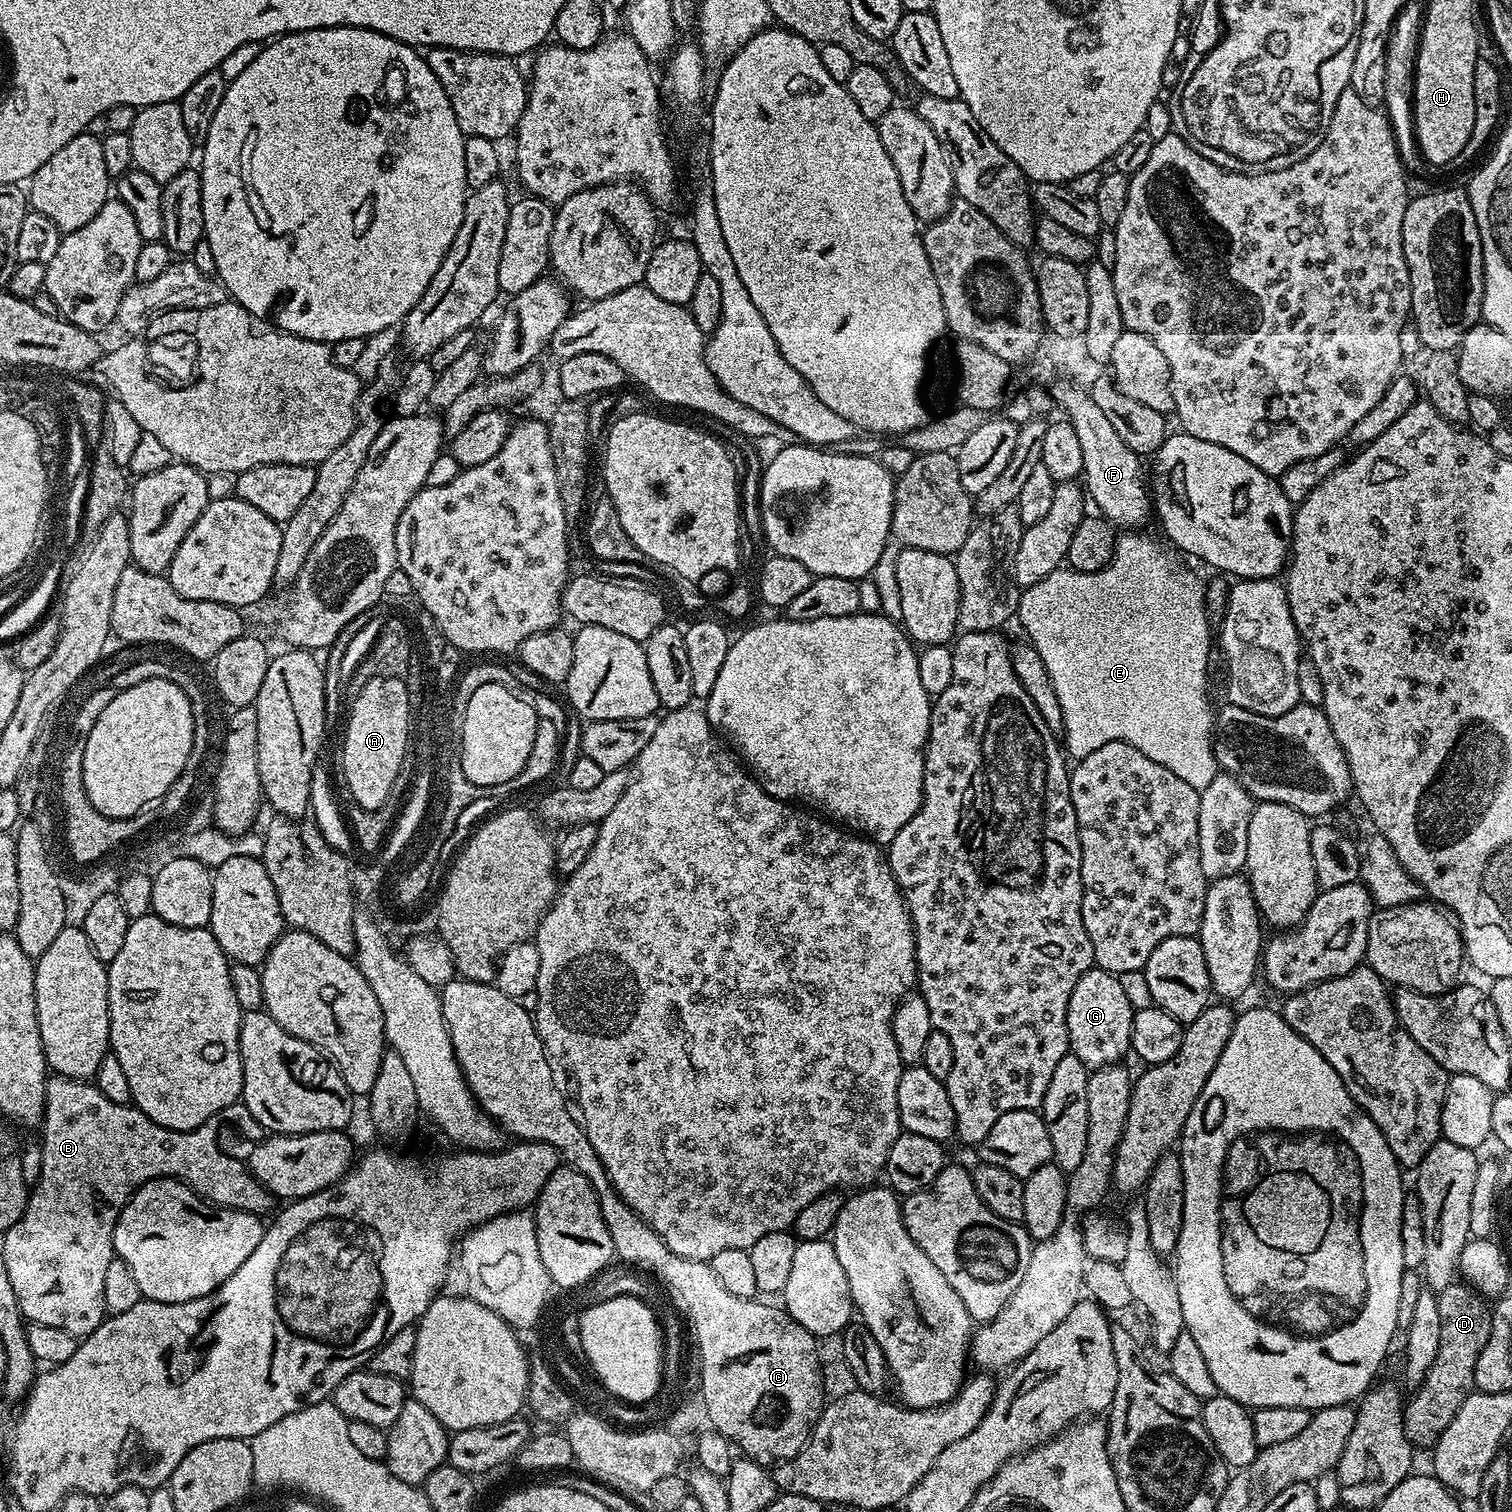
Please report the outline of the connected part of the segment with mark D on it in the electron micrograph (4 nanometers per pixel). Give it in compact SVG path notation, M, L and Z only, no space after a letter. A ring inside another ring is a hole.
M1464 1282L1448 1284L1436 1297L1438 1314L1442 1322L1442 1342L1438 1346L1438 1358L1426 1374L1419 1388L1407 1397L1404 1405L1404 1429L1408 1439L1417 1449L1431 1449L1438 1442L1442 1430L1450 1426L1458 1406L1476 1388L1474 1368L1478 1366L1478 1354L1490 1338L1492 1308L1489 1301Z

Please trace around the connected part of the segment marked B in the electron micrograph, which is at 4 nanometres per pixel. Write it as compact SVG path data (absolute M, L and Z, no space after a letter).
M53 1075L49 1079L46 1086L44 1123L42 1125L44 1140L39 1141L40 1149L42 1150L40 1177L36 1185L31 1189L28 1205L22 1214L22 1218L18 1218L18 1222L14 1222L14 1226L10 1226L2 1236L2 1240L4 1240L2 1255L6 1258L6 1274L10 1274L10 1282L14 1286L14 1295L18 1298L18 1306L22 1310L25 1321L41 1324L42 1326L58 1326L58 1330L66 1330L66 1334L83 1338L89 1336L106 1319L104 1303L102 1302L102 1290L106 1286L106 1269L109 1268L110 1262L114 1259L114 1226L118 1222L122 1210L128 1205L128 1199L132 1197L132 1193L139 1190L147 1180L175 1178L182 1181L183 1184L189 1184L199 1196L203 1196L208 1203L214 1204L218 1208L242 1210L258 1217L263 1217L264 1212L269 1211L268 1213L271 1213L273 1211L274 1197L272 1193L263 1184L259 1184L252 1174L252 1169L248 1167L243 1159L235 1160L234 1157L227 1156L220 1149L220 1144L216 1141L216 1128L214 1125L215 1123L209 1122L189 1132L170 1130L169 1128L158 1126L158 1122L146 1118L146 1114L142 1114L142 1110L132 1104L110 1102L110 1098L106 1098L106 1094L102 1094L102 1090L98 1090L95 1083L86 1080L71 1080L68 1076L57 1075Z

